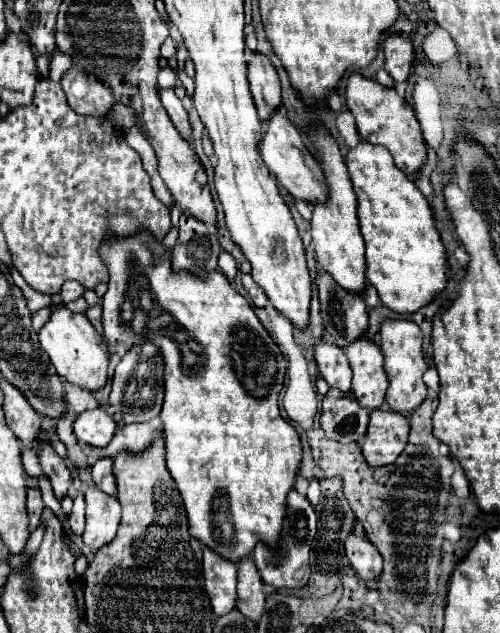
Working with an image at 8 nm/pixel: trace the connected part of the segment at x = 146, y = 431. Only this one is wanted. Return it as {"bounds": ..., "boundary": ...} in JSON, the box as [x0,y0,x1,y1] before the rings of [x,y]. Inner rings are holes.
{"bounds":[92,415,162,458],"boundary":[[[159,415],[144,424],[128,424],[126,428],[114,434],[108,446],[92,448],[92,452],[96,456],[108,456],[108,458],[116,456],[118,452],[142,454],[158,436],[162,436],[162,422]]]}

